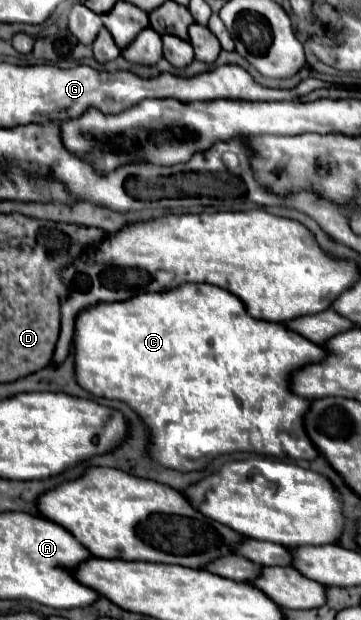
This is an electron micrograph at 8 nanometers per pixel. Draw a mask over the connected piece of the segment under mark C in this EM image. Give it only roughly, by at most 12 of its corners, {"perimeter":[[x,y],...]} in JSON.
{"perimeter":[[204,283],[76,317],[78,383],[164,467],[316,459],[328,351]]}

